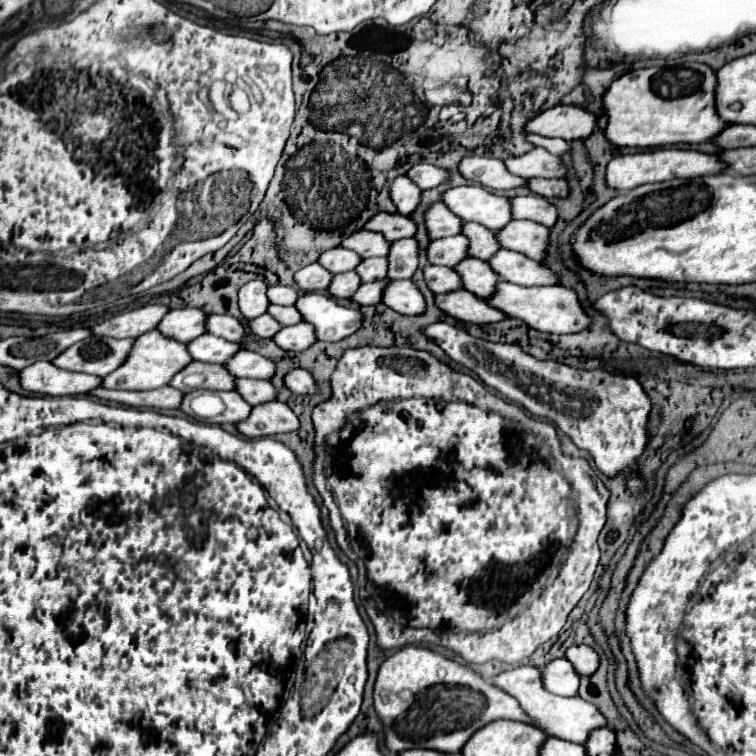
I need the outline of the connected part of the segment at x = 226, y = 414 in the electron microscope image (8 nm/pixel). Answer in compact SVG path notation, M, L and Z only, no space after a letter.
M217 392L217 396L223 400L225 410L217 416L205 418L205 422L209 422L209 424L225 424L225 422L237 424L239 420L245 420L249 416L251 406L237 392Z

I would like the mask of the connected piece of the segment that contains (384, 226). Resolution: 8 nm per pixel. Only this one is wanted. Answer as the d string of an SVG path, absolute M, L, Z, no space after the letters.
M379 212L375 216L371 216L371 220L365 222L363 226L365 230L371 230L371 232L379 232L383 234L385 240L393 242L393 240L399 240L399 238L409 238L415 234L415 222L409 220L407 216L403 214L387 214L387 212Z

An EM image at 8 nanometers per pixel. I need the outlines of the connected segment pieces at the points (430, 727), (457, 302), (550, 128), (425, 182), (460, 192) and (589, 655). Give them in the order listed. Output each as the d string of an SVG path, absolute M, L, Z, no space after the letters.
M405 646L381 664L373 688L373 706L383 724L385 748L391 752L429 748L457 754L471 732L477 732L483 724L489 724L489 720L509 718L531 722L523 716L515 700L491 688L489 680L483 680L471 668L455 660L419 646Z
M465 290L435 294L435 306L443 314L465 324L493 324L505 318L503 314L495 312L495 308L487 308L481 298L471 296Z
M557 104L549 110L539 112L525 122L527 134L539 134L545 138L563 138L563 140L585 140L597 128L597 120L591 112L579 106Z
M415 164L407 176L413 180L413 184L417 184L421 190L427 190L427 188L435 188L439 186L441 182L447 180L447 172L433 166L433 164Z
M457 186L441 194L441 202L461 220L483 224L489 230L499 230L511 222L507 198L493 194L483 186Z
M579 644L579 646L571 646L565 652L565 658L573 664L575 672L579 676L591 676L597 668L599 668L599 656L593 648Z

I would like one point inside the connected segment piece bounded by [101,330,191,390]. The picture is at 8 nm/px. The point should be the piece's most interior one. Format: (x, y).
(154, 360)

